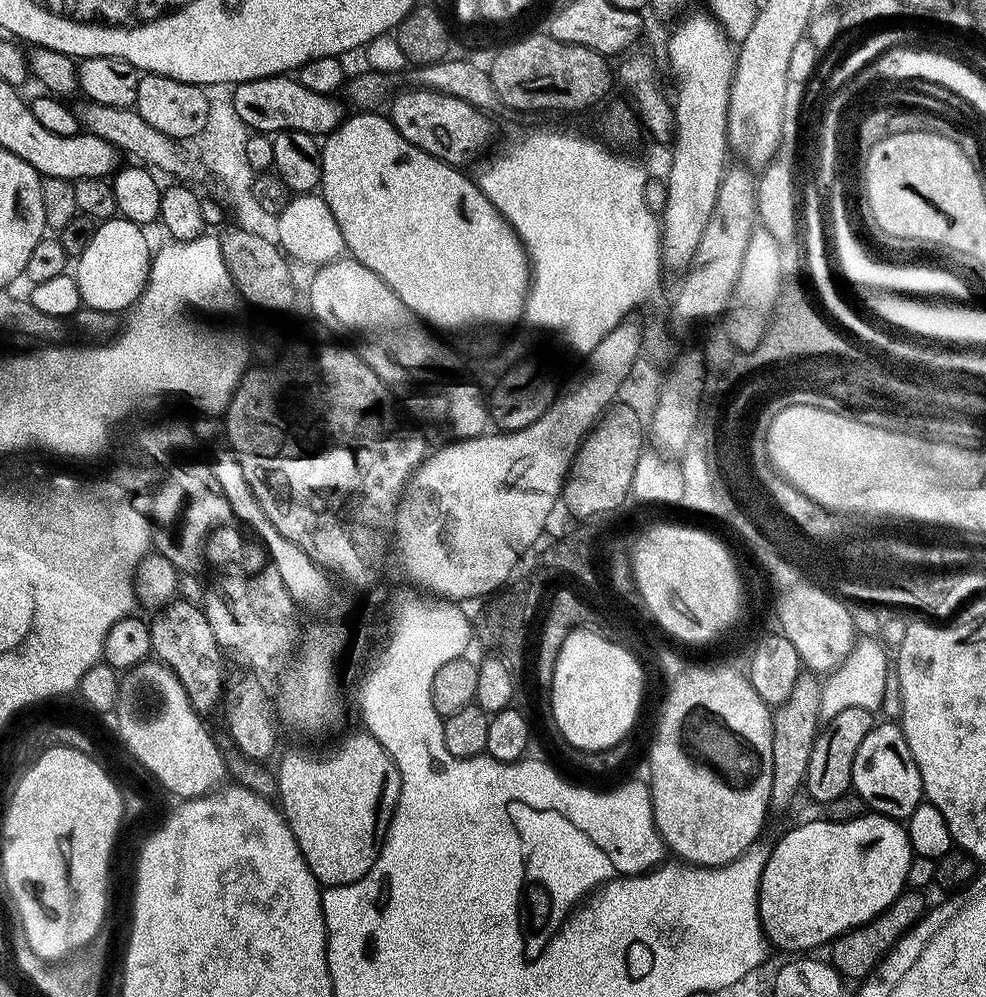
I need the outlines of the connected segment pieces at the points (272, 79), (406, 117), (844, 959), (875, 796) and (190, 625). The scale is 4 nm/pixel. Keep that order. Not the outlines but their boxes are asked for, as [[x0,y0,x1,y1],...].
[[234,74,346,138],[386,87,492,166],[830,890,926,981],[852,723,922,822],[148,598,225,714]]

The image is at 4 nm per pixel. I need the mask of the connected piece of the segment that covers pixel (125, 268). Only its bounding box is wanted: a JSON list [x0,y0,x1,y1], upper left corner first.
[74,218,154,314]

